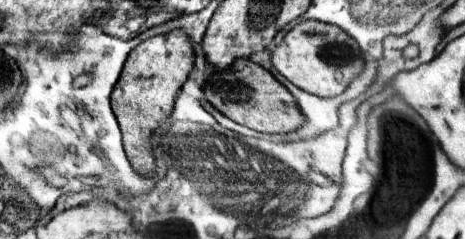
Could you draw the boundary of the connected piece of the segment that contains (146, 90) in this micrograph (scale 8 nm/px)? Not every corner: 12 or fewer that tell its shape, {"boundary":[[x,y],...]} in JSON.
{"boundary":[[189,34],[131,50],[111,96],[125,152],[155,170],[149,136],[193,68]]}

